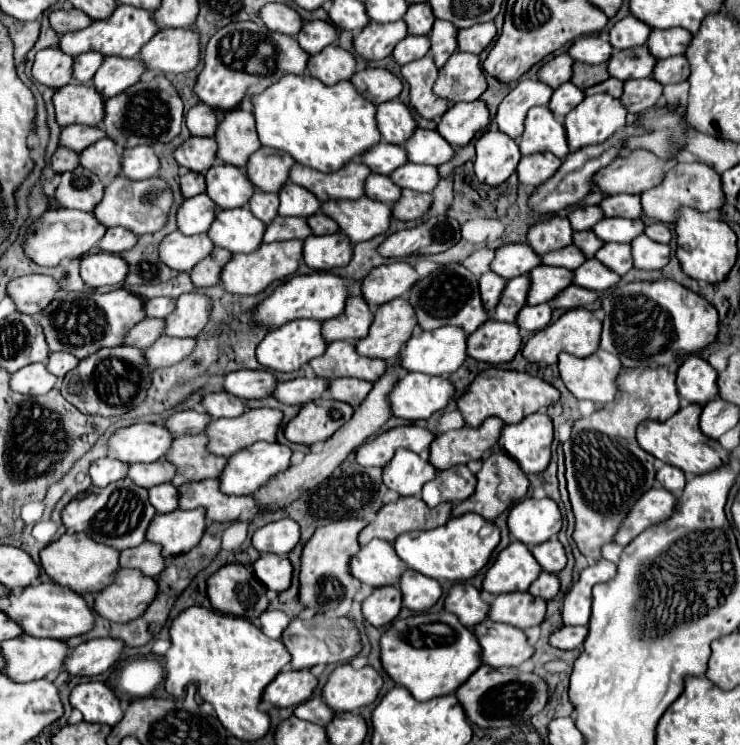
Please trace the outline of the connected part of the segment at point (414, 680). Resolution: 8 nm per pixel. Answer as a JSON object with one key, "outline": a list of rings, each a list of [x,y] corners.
{"outline":[[[447,611],[415,613],[409,619],[395,619],[381,635],[381,663],[387,675],[405,687],[417,701],[429,701],[453,693],[481,665],[481,647],[459,619]]]}

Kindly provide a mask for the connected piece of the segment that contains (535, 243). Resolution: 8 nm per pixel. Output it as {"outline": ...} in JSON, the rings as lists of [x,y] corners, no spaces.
{"outline":[[[549,215],[531,225],[527,231],[527,243],[537,255],[543,255],[547,251],[571,245],[571,233],[573,229],[567,217]]]}

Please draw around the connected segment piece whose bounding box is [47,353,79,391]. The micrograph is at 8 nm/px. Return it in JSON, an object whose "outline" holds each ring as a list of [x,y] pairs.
{"outline":[[[51,353],[51,355],[49,355],[47,369],[49,369],[49,371],[58,378],[53,389],[60,391],[65,373],[67,373],[67,371],[71,371],[71,369],[75,369],[75,367],[77,367],[77,363],[79,363],[79,359],[77,359],[77,357],[73,357],[71,353]]]}

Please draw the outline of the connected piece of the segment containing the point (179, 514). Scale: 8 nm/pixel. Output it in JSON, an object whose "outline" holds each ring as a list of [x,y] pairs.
{"outline":[[[175,509],[173,513],[157,513],[153,517],[151,527],[147,529],[147,539],[161,545],[161,555],[169,559],[193,549],[199,543],[205,527],[207,523],[203,509]]]}

